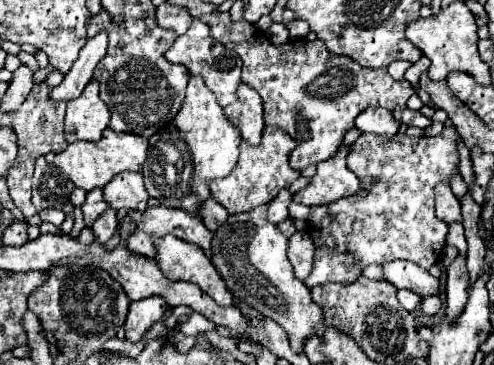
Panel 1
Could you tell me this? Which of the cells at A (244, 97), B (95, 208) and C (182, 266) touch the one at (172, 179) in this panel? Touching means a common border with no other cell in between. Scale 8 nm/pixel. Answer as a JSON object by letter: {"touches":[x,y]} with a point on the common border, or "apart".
{"A":{"touches":[232,123]},"B":"apart","C":"apart"}

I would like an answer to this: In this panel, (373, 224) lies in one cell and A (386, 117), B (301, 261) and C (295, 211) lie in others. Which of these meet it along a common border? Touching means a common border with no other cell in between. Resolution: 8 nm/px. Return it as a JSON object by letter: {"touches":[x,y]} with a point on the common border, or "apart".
{"A":{"touches":[380,136]},"B":{"touches":[314,252]},"C":{"touches":[310,215]}}

